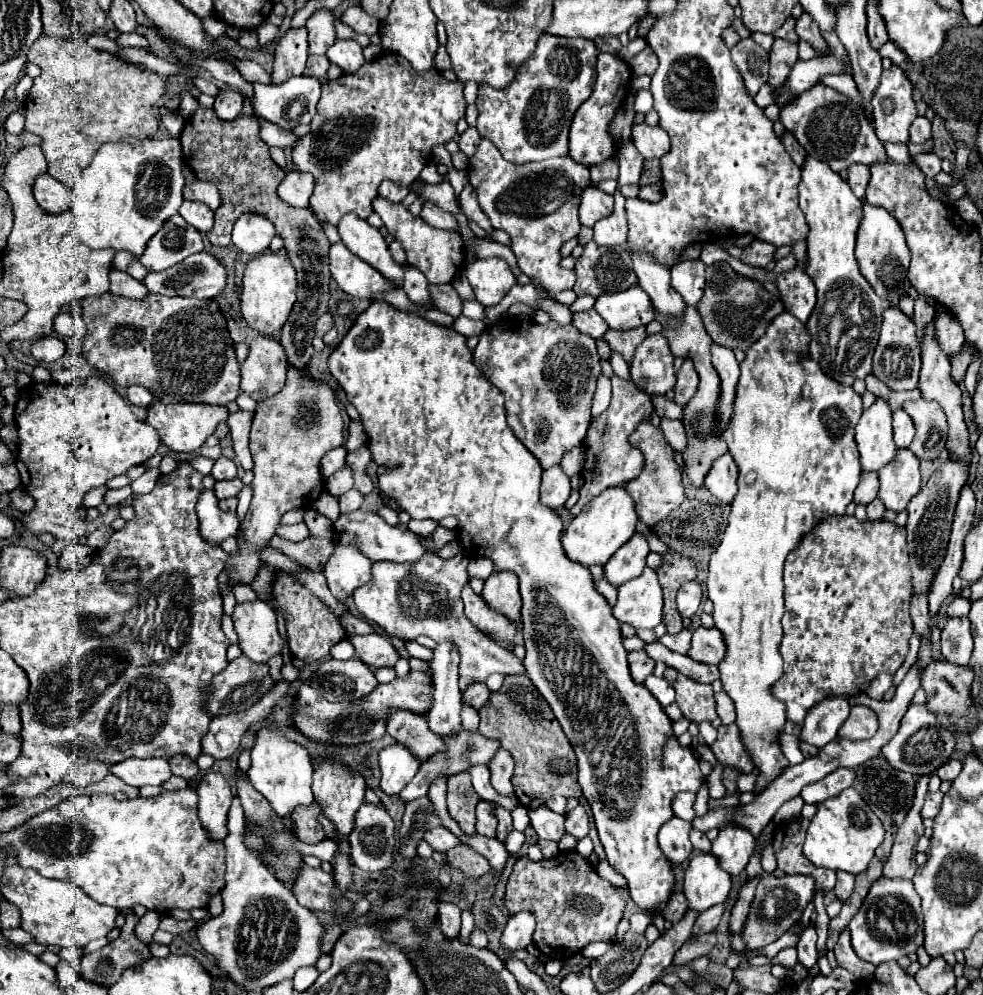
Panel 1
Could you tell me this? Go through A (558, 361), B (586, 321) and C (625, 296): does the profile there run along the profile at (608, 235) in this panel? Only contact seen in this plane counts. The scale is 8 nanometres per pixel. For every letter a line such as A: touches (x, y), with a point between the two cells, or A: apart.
A: apart
B: apart
C: apart

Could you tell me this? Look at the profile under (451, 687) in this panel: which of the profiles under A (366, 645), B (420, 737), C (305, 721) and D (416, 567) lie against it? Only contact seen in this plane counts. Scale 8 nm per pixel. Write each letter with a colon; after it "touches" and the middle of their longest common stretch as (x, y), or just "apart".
A: apart
B: touches (430, 729)
C: touches (433, 692)
D: touches (453, 643)

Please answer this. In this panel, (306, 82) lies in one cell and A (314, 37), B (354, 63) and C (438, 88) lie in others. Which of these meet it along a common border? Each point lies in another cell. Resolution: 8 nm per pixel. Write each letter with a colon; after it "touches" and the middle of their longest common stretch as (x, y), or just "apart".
A: apart
B: apart
C: touches (317, 102)

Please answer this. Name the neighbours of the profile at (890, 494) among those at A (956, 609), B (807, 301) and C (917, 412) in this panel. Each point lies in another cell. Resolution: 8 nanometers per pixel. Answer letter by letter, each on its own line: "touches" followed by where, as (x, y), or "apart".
A: apart
B: apart
C: touches (914, 454)

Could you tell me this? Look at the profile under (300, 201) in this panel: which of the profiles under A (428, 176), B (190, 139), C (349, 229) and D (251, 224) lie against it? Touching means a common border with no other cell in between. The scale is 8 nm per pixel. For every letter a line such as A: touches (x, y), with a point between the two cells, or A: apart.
A: apart
B: touches (284, 201)
C: apart
D: apart

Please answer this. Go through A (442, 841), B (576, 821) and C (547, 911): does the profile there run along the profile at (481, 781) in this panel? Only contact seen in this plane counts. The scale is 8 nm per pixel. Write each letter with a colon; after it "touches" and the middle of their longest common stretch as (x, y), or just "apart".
A: apart
B: apart
C: apart

